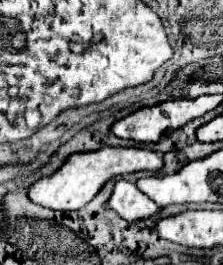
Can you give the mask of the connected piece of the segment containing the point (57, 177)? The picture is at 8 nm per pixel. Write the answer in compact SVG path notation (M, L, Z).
M102 147L98 151L72 153L62 163L62 167L58 167L48 177L42 177L34 185L30 185L26 195L30 201L42 207L56 209L56 211L74 211L84 207L108 179L124 173L134 173L134 171L158 171L160 167L162 167L162 157L158 153L150 149L138 149L138 147Z

